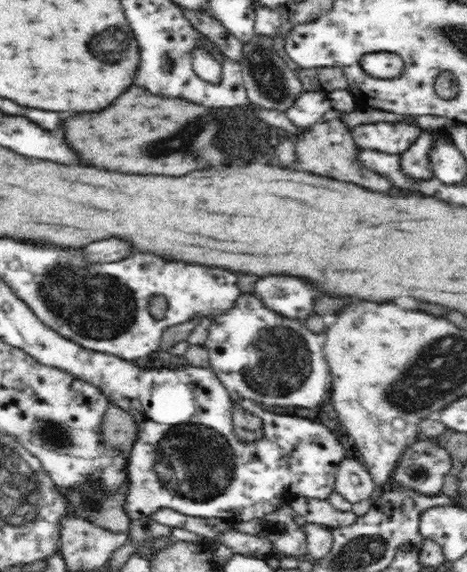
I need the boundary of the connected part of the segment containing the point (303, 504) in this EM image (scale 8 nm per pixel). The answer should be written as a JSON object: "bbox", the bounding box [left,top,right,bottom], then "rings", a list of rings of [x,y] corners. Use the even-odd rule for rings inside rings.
{"bbox":[291,495,357,528],"rings":[[[297,495],[291,500],[292,508],[305,518],[308,523],[315,523],[327,528],[341,528],[357,523],[357,515],[353,511],[339,511],[329,500]]]}

